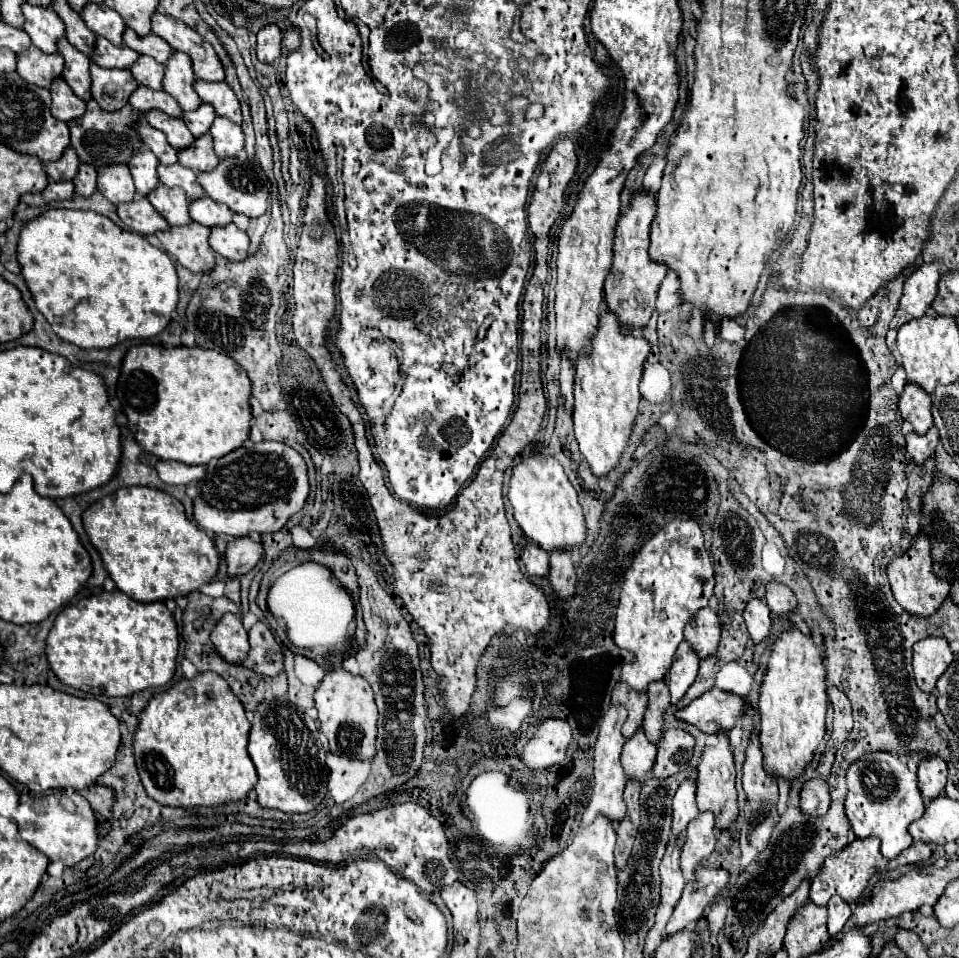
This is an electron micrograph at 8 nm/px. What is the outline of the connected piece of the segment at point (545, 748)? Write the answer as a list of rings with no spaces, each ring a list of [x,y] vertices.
[[[548,717],[540,723],[534,737],[526,743],[520,757],[530,769],[552,767],[564,761],[570,739],[572,739],[570,723],[564,719]]]

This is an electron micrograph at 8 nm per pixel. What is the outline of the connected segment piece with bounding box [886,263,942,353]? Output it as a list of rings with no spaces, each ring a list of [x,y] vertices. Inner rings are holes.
[[[928,263],[920,265],[904,283],[904,295],[900,299],[900,307],[890,323],[886,341],[888,349],[894,353],[896,351],[896,331],[912,319],[918,319],[926,315],[928,307],[932,305],[936,291],[938,291],[938,279],[940,279],[940,263]]]

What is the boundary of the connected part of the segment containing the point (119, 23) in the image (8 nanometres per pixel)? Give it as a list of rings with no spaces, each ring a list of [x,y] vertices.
[[[106,3],[102,5],[86,5],[82,11],[82,19],[88,25],[88,29],[92,29],[96,35],[106,37],[112,45],[124,45],[122,35],[124,35],[124,19]]]

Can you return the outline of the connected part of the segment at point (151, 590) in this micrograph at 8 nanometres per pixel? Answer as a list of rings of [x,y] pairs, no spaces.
[[[126,487],[102,497],[84,511],[84,529],[92,545],[100,551],[104,567],[114,579],[116,587],[134,601],[150,603],[186,597],[188,593],[198,591],[204,583],[210,583],[220,567],[220,555],[214,539],[186,517],[184,505],[176,497],[152,487]]]

